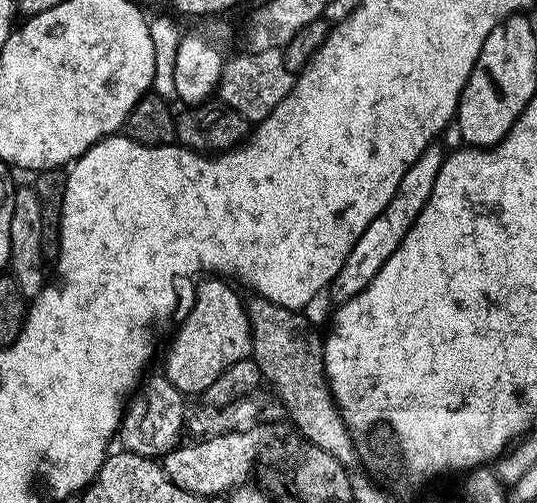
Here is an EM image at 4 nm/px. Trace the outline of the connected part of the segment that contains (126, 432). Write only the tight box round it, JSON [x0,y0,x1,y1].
[119,373,187,457]

